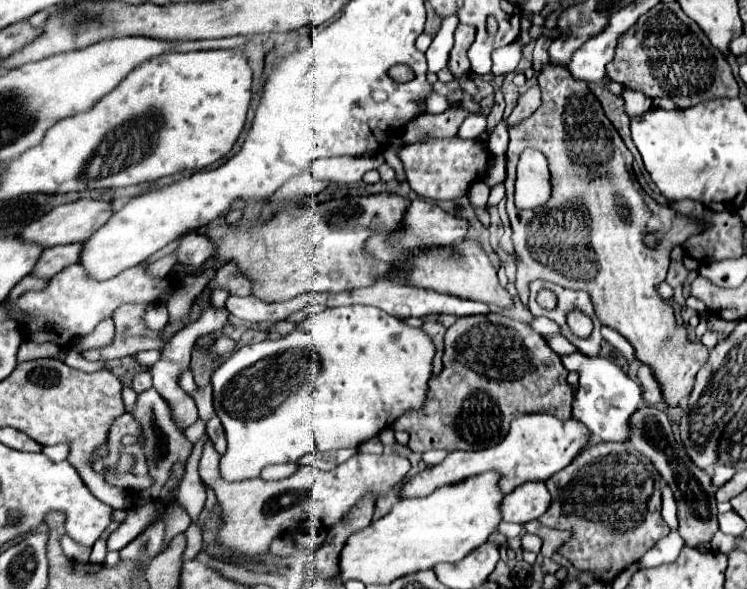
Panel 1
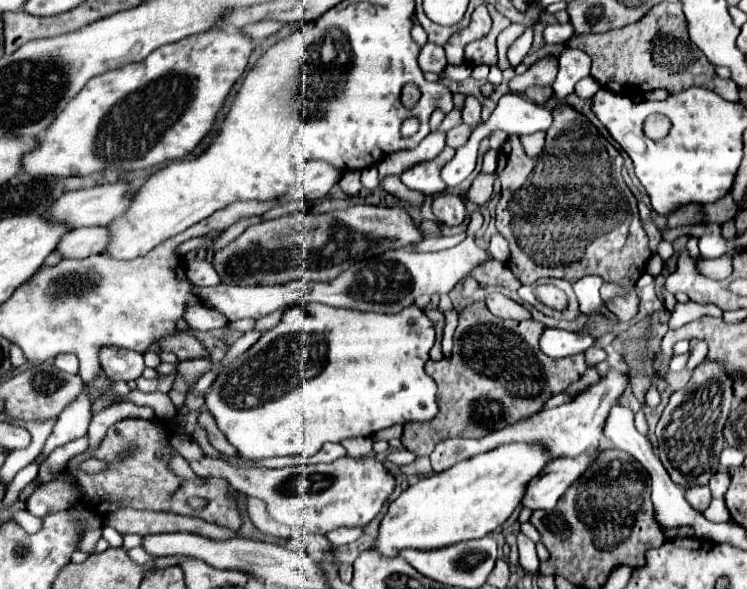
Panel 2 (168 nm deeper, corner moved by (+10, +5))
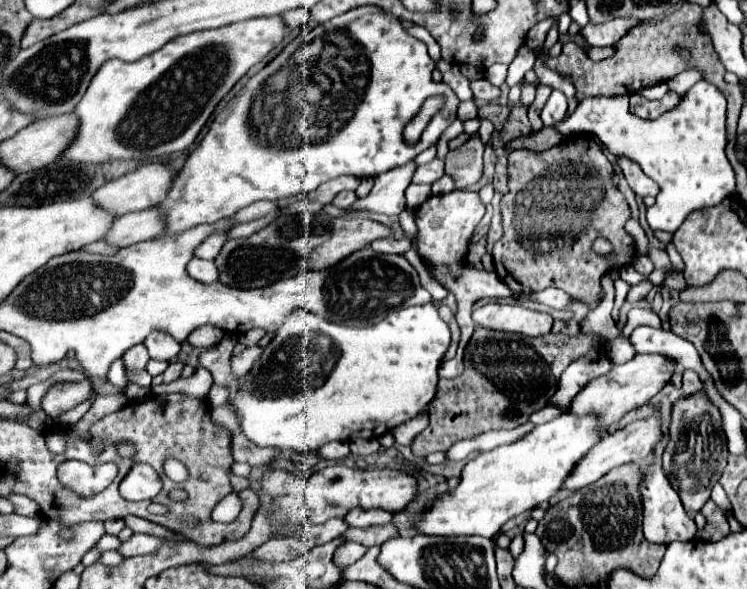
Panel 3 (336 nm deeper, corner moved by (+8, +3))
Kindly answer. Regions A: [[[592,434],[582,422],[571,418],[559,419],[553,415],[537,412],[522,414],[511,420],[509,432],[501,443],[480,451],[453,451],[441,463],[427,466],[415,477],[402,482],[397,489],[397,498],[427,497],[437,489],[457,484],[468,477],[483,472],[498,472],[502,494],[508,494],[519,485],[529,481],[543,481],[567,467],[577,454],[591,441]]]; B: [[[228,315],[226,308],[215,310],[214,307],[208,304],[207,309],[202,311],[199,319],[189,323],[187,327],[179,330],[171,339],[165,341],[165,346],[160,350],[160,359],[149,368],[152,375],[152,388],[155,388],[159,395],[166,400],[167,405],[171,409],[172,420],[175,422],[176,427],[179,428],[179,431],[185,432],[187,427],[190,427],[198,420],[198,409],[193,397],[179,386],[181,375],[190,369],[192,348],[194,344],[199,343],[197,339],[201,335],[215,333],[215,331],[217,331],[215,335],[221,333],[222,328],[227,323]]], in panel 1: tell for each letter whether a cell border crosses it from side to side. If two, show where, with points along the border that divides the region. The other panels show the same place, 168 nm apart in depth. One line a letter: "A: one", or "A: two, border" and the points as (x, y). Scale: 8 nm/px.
A: one
B: one

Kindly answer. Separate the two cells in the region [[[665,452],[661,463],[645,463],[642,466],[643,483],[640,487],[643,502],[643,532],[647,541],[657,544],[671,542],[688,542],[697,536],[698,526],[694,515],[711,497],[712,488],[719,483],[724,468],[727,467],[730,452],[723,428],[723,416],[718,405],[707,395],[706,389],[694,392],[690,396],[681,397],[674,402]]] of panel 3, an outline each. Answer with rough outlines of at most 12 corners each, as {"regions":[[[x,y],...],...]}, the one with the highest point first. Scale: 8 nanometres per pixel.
{"regions":[[[706,389],[674,402],[661,461],[690,515],[730,452]],[[661,463],[642,466],[643,532],[688,542],[698,526]]]}

